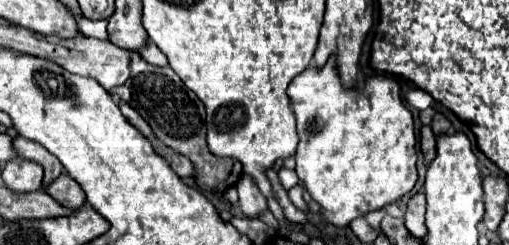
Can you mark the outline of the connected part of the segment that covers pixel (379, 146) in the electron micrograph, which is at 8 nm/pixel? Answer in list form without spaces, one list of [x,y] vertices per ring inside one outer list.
[[[330,56],[330,60],[326,62],[326,66],[322,68],[306,68],[304,72],[300,72],[298,76],[294,76],[294,80],[290,82],[288,86],[288,96],[292,100],[292,108],[294,108],[294,114],[296,114],[296,130],[298,130],[298,150],[296,150],[296,174],[298,178],[304,182],[306,190],[310,192],[310,196],[322,206],[322,214],[326,216],[328,222],[336,224],[336,226],[348,226],[354,218],[358,218],[358,214],[366,214],[366,212],[372,212],[372,210],[380,210],[384,208],[386,204],[402,198],[404,194],[408,194],[416,180],[418,180],[418,172],[416,172],[416,160],[418,160],[418,154],[416,154],[416,134],[414,134],[414,118],[412,118],[412,112],[408,110],[408,106],[404,104],[402,100],[402,90],[400,90],[400,84],[390,78],[390,76],[384,76],[384,74],[374,74],[374,76],[368,76],[364,80],[364,88],[360,90],[358,86],[356,88],[346,88],[342,84],[342,78],[340,78],[340,72],[336,68],[336,56]]]

